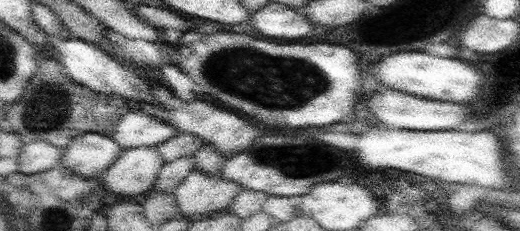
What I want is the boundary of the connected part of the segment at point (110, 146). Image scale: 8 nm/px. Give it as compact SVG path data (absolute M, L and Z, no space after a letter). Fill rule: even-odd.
M85 133L73 139L61 157L61 165L75 171L81 177L105 175L105 171L125 151L113 137L101 133Z

